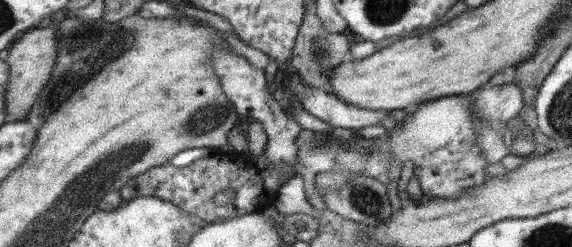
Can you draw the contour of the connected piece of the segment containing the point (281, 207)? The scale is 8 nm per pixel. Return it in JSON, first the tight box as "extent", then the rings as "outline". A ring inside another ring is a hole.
{"extent":[273,174,314,215],"outline":[[[295,174],[283,183],[279,188],[275,201],[273,201],[276,211],[281,215],[293,215],[293,213],[311,213],[314,208],[307,202],[303,195],[303,181],[301,175]]]}

